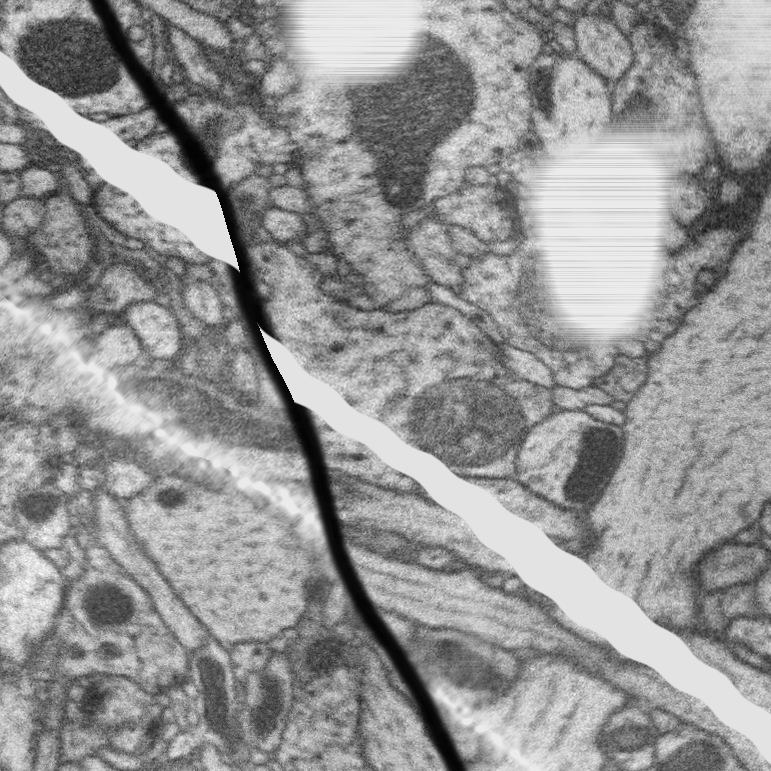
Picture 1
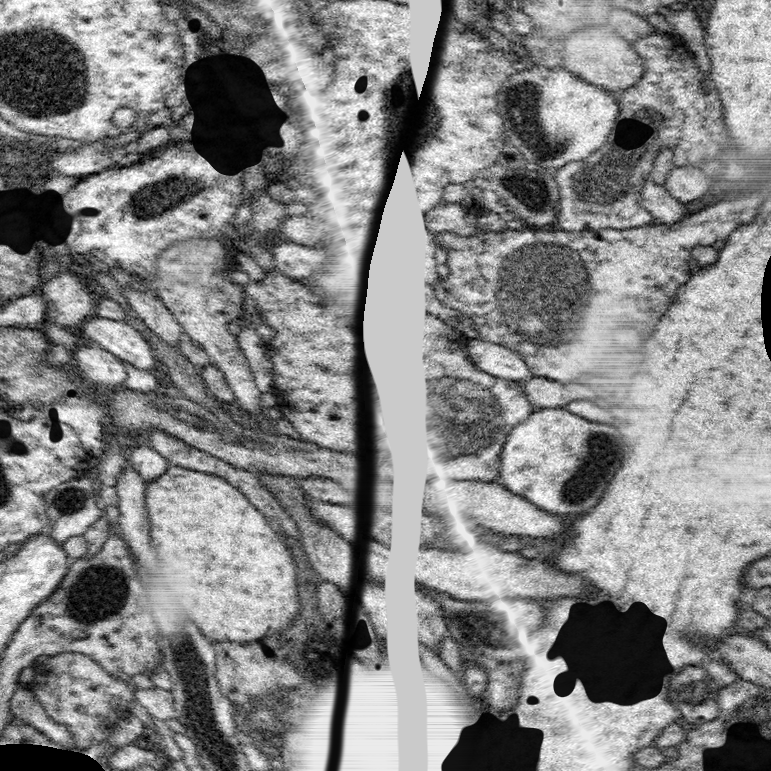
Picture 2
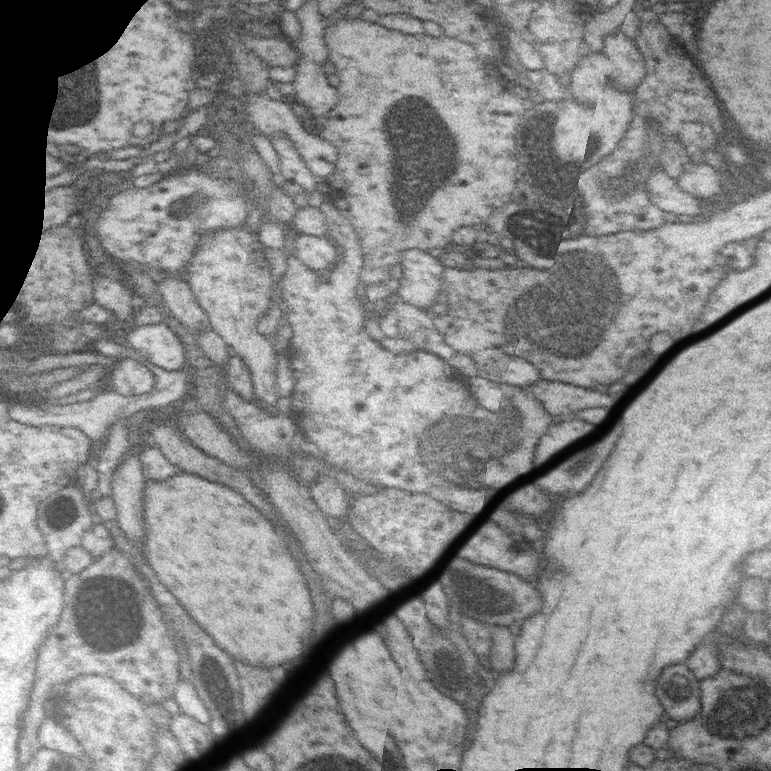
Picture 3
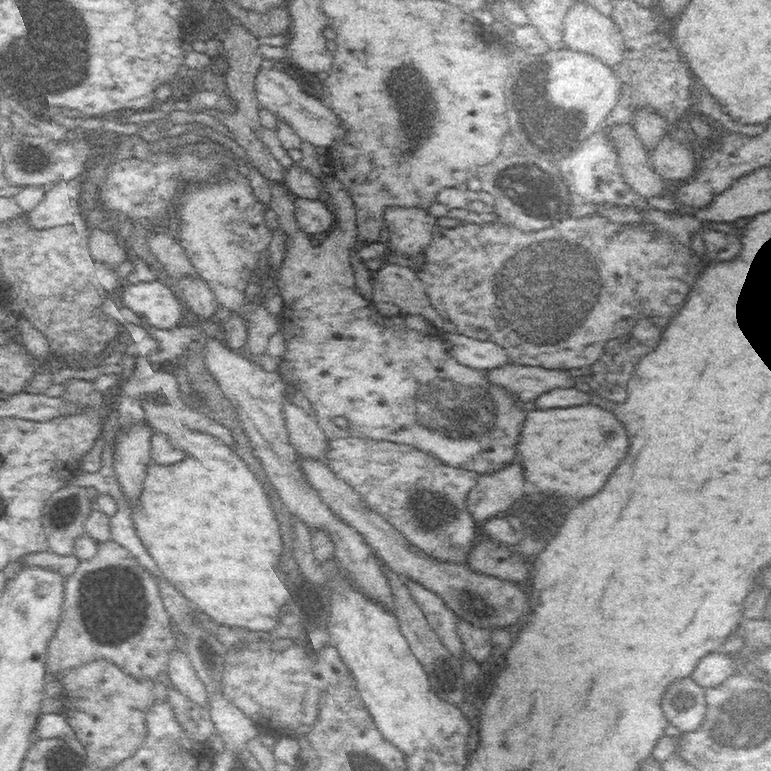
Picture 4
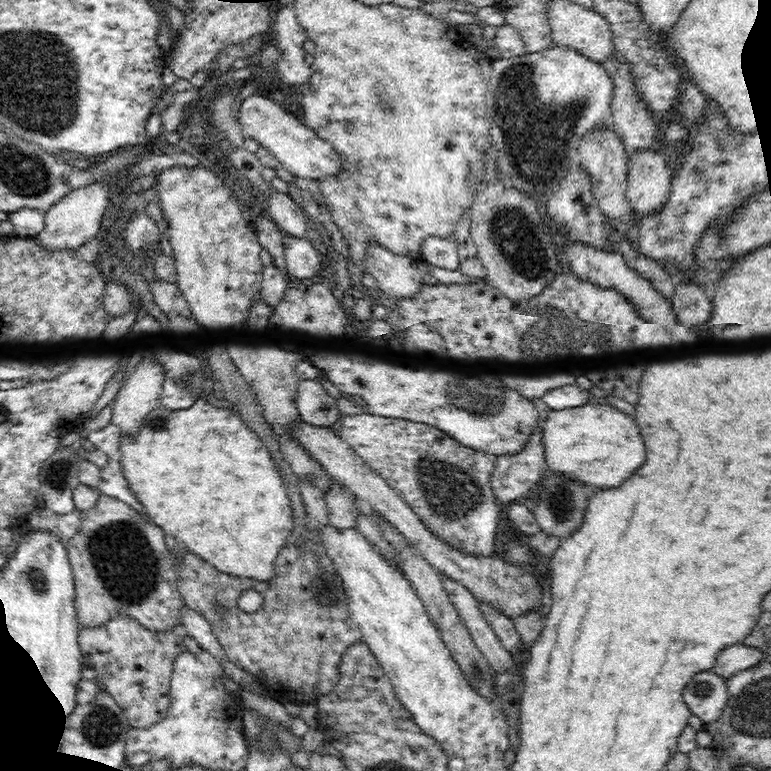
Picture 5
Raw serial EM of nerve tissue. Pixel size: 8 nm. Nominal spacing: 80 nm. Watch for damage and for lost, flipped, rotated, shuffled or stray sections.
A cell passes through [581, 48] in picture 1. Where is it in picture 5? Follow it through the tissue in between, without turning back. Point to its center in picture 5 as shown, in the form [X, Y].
[574, 25]

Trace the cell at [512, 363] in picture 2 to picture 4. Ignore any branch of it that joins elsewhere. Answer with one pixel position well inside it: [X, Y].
[487, 355]

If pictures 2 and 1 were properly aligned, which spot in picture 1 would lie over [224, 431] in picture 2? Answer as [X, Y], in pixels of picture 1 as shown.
[232, 424]

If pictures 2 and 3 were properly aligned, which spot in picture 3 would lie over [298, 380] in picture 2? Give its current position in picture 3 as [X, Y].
[312, 380]

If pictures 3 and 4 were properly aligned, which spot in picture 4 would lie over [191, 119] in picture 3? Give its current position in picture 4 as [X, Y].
[185, 84]

